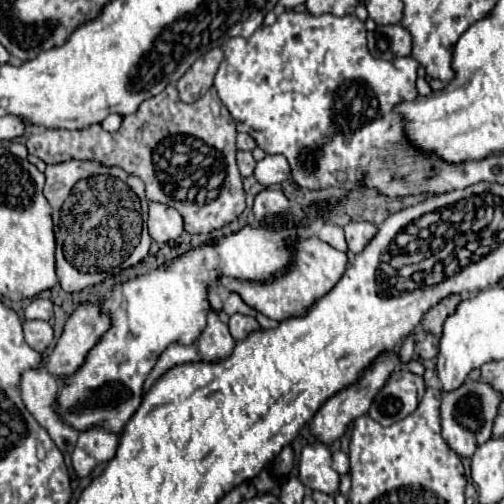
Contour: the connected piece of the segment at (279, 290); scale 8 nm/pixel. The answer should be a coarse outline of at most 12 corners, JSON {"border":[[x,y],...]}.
{"border":[[308,237],[270,283],[220,279],[270,319],[304,315],[344,275],[346,253]]}

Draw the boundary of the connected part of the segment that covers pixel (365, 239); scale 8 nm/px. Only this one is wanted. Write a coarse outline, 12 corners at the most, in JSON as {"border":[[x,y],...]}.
{"border":[[348,223],[344,227],[348,249],[362,249],[376,235],[372,223]]}

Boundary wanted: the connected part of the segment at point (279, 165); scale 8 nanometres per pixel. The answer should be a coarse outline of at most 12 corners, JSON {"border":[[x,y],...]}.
{"border":[[266,155],[258,161],[254,177],[270,187],[290,177],[282,155]]}

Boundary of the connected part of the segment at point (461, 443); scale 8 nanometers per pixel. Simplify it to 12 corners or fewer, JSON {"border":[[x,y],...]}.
{"border":[[466,379],[442,391],[442,435],[460,457],[492,437],[502,395]]}

